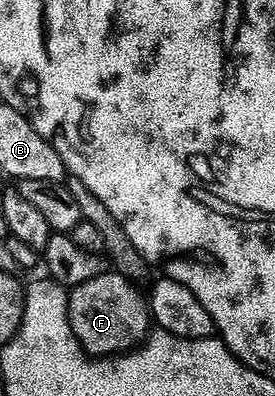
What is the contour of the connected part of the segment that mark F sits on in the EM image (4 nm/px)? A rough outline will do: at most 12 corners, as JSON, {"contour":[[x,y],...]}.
{"contour":[[103,272],[73,287],[70,327],[90,356],[119,356],[152,330],[135,283]]}

